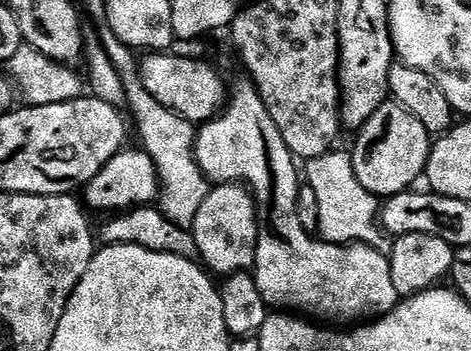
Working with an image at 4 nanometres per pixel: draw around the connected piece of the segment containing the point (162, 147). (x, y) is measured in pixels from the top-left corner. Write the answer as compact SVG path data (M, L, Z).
M108 41L105 42L105 52L108 53L109 60L112 61L112 65L115 65L116 71L120 74L120 79L124 84L126 107L132 119L132 114L134 114L136 127L142 141L142 143L140 143L141 148L152 157L152 161L156 165L159 177L159 211L161 211L162 215L168 217L174 225L180 225L181 228L189 230L193 226L197 210L200 209L200 206L204 203L204 199L210 188L209 180L201 169L199 169L199 165L195 160L194 141L197 130L195 126L183 118L182 115L178 115L174 111L168 110L166 106L160 105L160 103L144 89L141 64L139 58L135 57L137 54L131 48L125 43Z

